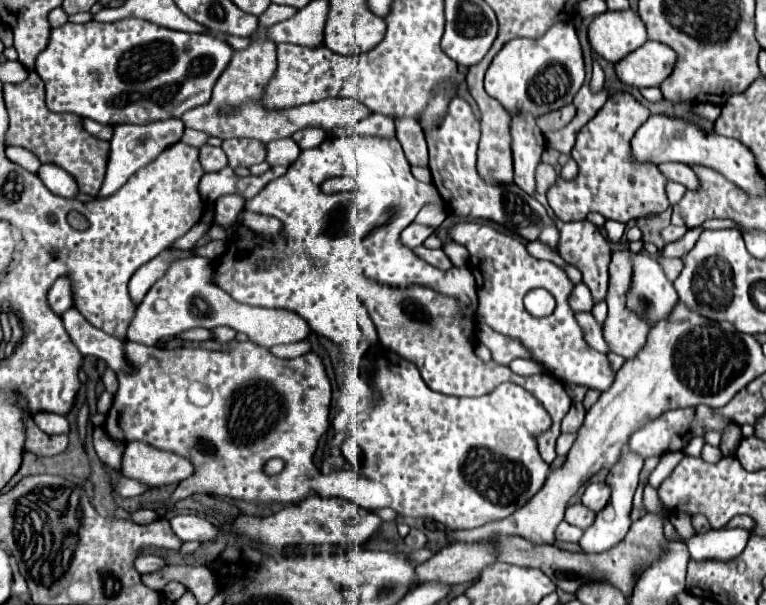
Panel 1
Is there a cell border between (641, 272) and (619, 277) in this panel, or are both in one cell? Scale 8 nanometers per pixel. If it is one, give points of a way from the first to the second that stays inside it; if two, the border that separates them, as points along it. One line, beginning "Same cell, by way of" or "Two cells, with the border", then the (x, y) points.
Two cells, with the border (633, 255), (631, 257), (632, 277), (626, 294), (626, 308), (633, 312), (633, 315), (645, 320), (645, 323), (648, 323), (649, 329)

